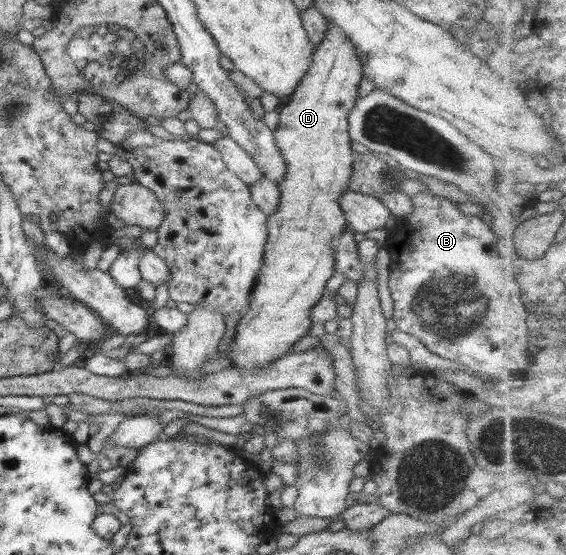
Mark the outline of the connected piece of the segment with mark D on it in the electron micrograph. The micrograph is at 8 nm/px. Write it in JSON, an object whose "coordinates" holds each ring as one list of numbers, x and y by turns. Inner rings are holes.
{"coordinates":[[327,22,326,36,314,51,310,68,298,83,297,89,279,107,280,121,278,129,274,131,274,142,286,162,287,171,277,184,280,190,278,210,267,217,269,235,264,249,265,262,262,263,252,291,250,308,242,314,235,330,232,353,229,356,234,363,230,367,253,371,266,366,284,353,291,352,294,343,310,334,311,308,322,298,326,282,336,272,336,251,333,248,342,229,347,226,338,200,342,192,348,190,352,176,354,151,351,148,347,119,358,100,358,86,362,78,362,65,356,56,354,45,342,30]]}

